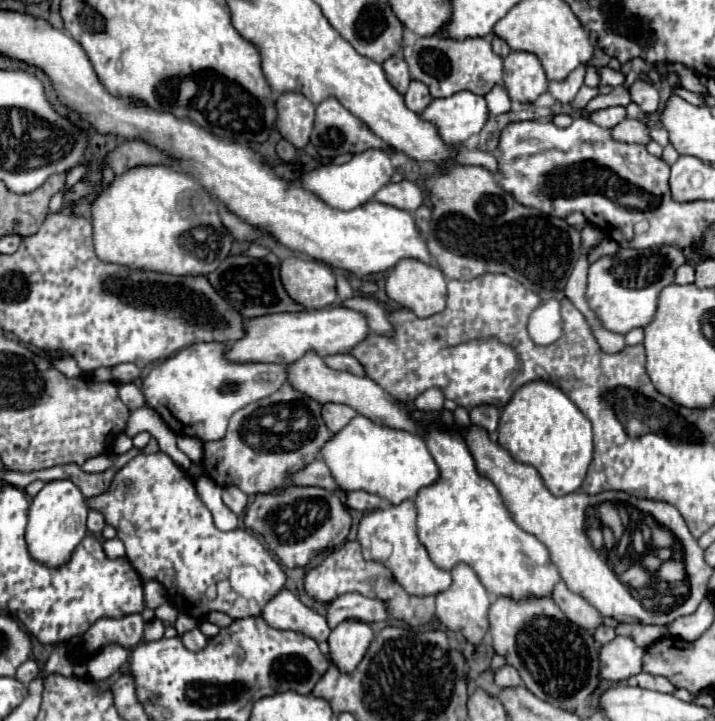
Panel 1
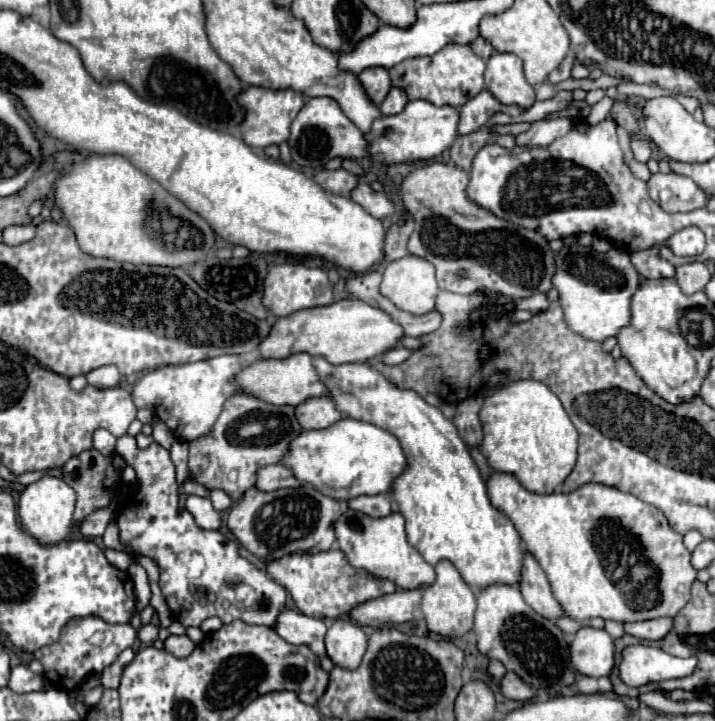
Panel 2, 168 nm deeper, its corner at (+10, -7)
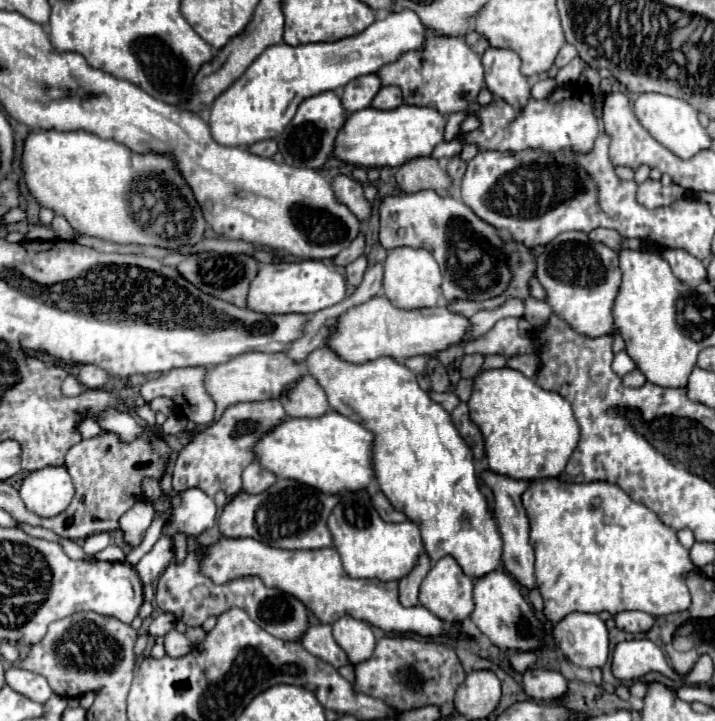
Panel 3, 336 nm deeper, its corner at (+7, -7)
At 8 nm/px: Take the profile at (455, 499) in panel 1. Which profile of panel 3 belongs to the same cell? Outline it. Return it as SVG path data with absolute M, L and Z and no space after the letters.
M326 346L316 348L312 356L308 356L306 368L328 394L332 410L346 414L346 406L350 406L356 414L356 420L376 434L374 472L380 490L396 510L404 512L406 518L420 528L428 558L436 562L442 556L452 556L470 578L480 578L494 570L500 570L504 566L504 542L498 532L498 524L490 512L488 500L478 488L472 450L456 432L450 414L440 404L436 404L426 390L418 386L416 374L392 358L378 358L366 364L350 364L340 360Z

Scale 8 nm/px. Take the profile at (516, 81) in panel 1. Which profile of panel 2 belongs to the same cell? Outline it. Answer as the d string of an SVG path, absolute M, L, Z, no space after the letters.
M491 54L485 70L485 88L501 104L529 108L535 102L535 88L525 80L523 62L515 54Z

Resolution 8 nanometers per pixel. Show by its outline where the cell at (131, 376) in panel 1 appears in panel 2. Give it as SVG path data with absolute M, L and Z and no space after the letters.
M101 366L101 368L95 368L93 372L87 372L85 378L87 378L87 382L91 386L97 386L97 388L113 388L113 386L119 384L121 374L113 366Z

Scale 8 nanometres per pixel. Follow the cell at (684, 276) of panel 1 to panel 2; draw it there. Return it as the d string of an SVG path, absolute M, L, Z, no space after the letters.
M647 248L647 250L641 250L641 252L633 252L631 262L637 268L637 272L641 272L643 278L657 280L657 278L675 276L673 264L669 264L667 260L661 260L659 248Z

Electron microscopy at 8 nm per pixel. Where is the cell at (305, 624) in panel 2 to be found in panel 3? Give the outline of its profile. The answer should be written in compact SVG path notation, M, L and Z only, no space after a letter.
M310 624L300 638L300 644L308 652L312 652L316 658L332 664L334 668L348 664L346 654L340 650L340 646L332 638L332 626L330 624Z

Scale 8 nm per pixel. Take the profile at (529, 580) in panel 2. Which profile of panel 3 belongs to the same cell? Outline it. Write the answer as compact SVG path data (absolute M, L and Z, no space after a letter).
M484 472L482 478L492 488L494 498L496 498L494 514L496 514L496 522L498 522L498 528L500 528L500 534L504 540L504 570L514 578L516 584L520 584L526 592L530 592L530 590L538 588L538 584L536 584L536 576L534 576L534 548L528 540L528 518L526 518L526 512L520 502L520 496L522 496L524 488L528 488L528 482L512 480L508 476L500 476L494 472Z

